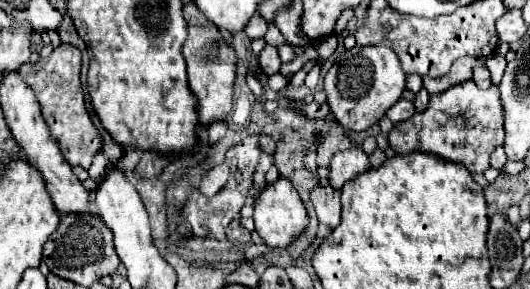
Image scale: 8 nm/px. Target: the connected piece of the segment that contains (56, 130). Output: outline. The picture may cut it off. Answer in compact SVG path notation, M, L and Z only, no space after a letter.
M59 44L47 58L41 58L37 64L31 64L31 62L23 64L19 68L19 74L35 92L41 104L45 124L49 132L55 134L55 140L59 142L65 160L71 166L79 164L87 170L91 166L93 156L101 150L101 136L97 128L93 126L87 114L87 108L83 104L79 70L81 70L81 52L71 44Z

